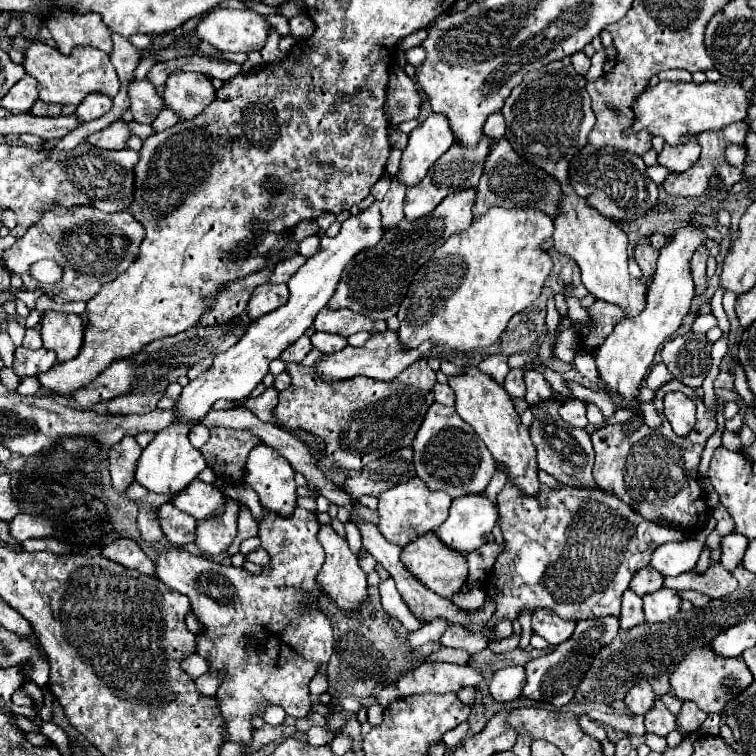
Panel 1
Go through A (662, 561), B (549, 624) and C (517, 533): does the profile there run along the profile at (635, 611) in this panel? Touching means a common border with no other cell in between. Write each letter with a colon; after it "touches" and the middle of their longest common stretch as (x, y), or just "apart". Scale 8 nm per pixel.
A: apart
B: apart
C: touches (620, 601)

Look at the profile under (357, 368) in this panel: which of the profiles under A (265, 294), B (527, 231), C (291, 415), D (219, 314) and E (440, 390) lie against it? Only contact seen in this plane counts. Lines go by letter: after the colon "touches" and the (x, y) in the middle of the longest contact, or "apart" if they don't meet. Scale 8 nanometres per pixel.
A: apart
B: touches (414, 346)
C: touches (363, 375)
D: apart
E: apart

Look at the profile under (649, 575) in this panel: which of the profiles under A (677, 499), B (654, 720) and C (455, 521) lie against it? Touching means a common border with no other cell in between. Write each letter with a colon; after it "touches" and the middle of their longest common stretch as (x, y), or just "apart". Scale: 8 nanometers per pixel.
A: apart
B: apart
C: apart

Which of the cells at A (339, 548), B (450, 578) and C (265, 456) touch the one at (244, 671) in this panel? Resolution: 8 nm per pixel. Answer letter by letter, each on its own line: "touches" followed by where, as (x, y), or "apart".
A: touches (323, 561)
B: apart
C: touches (277, 513)

